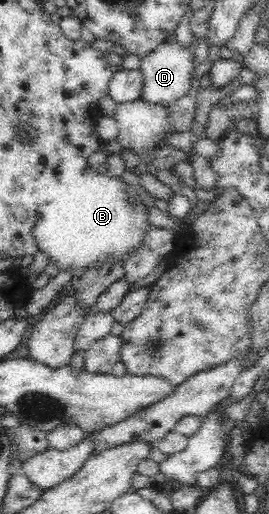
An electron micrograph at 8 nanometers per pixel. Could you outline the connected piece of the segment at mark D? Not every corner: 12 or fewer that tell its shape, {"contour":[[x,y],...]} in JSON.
{"contour":[[162,43],[142,57],[139,99],[167,106],[190,91],[193,49]]}

